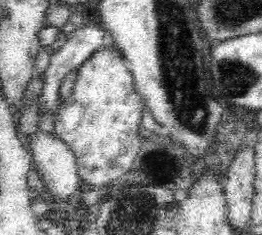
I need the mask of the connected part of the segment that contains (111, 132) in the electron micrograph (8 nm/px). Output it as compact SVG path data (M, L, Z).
M112 48L100 49L78 68L72 93L63 99L56 119L55 135L74 156L80 182L88 189L103 192L128 173L136 157L140 136L138 126L144 108L142 97L133 88L133 77L124 59Z

